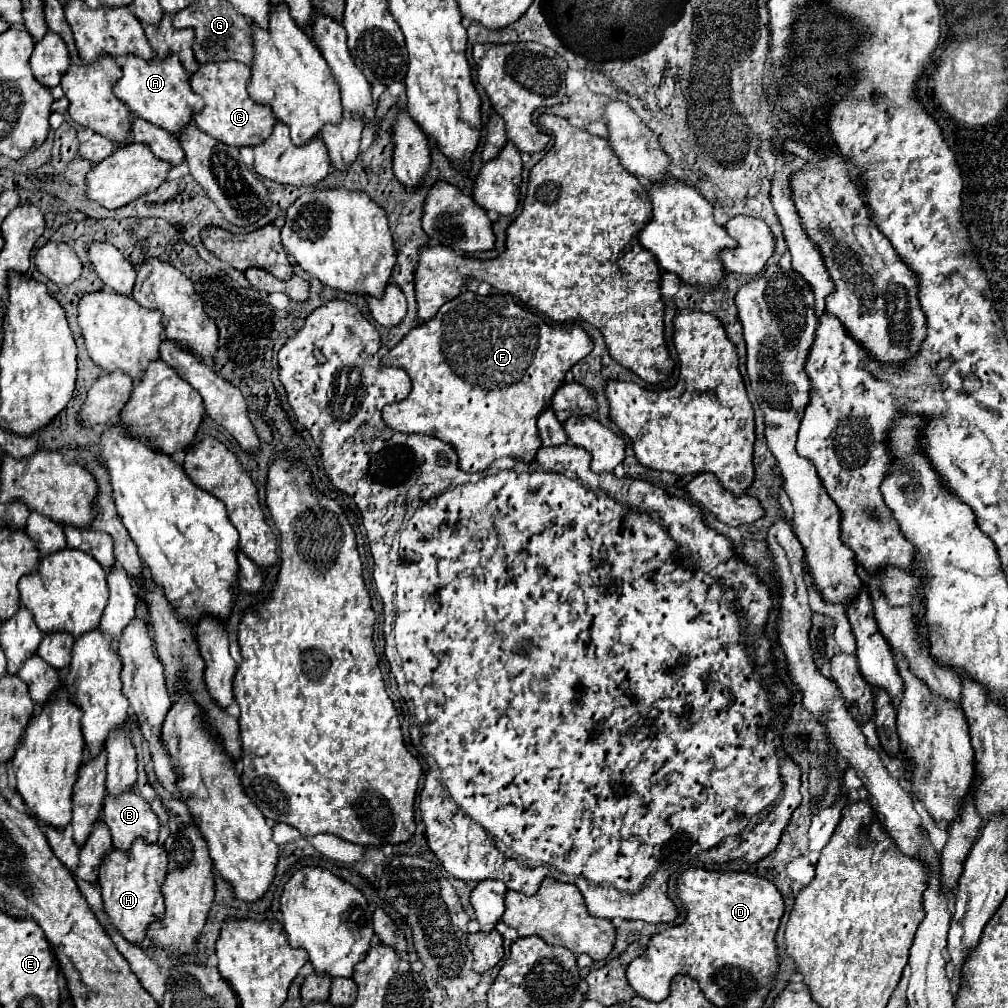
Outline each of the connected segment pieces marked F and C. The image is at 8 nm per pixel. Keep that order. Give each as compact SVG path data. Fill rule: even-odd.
M464 292L448 300L432 320L412 328L384 356L384 364L404 368L412 380L410 396L384 408L384 422L392 430L406 434L422 432L452 444L462 458L460 470L464 472L482 472L502 456L510 456L518 462L532 462L542 446L540 438L536 438L536 416L548 406L554 390L562 384L572 364L590 354L592 340L578 322L552 326L546 322L522 320L522 314L526 314L526 310L522 310L512 296L500 292L492 292L492 296ZM466 326L476 326L476 330L472 332L470 328L470 334L464 336Z
M224 60L224 62L206 62L200 64L194 74L190 74L190 86L192 90L202 96L204 108L194 114L194 124L214 136L216 140L224 144L232 144L236 148L240 146L256 146L260 140L268 138L268 132L272 132L272 124L276 122L272 110L268 104L254 102L246 92L246 82L250 76L250 66L236 62L236 60Z

